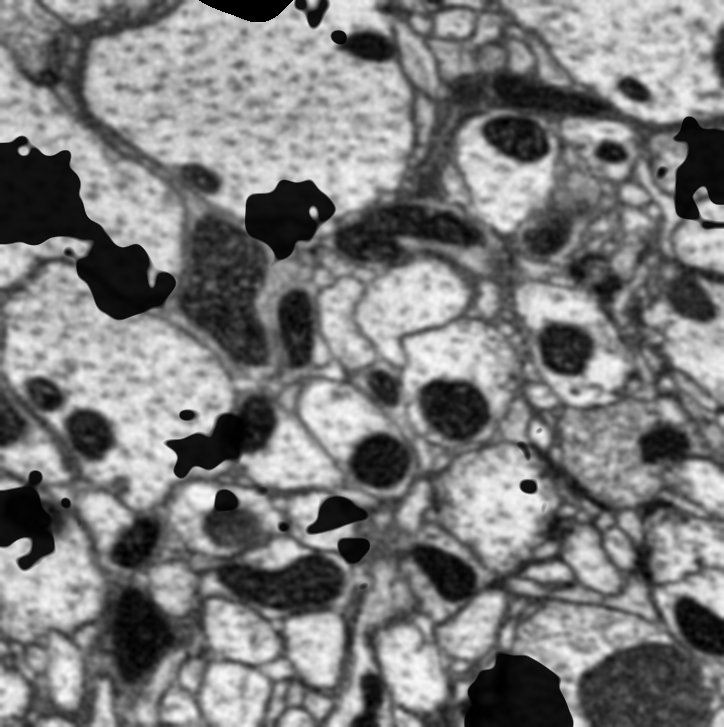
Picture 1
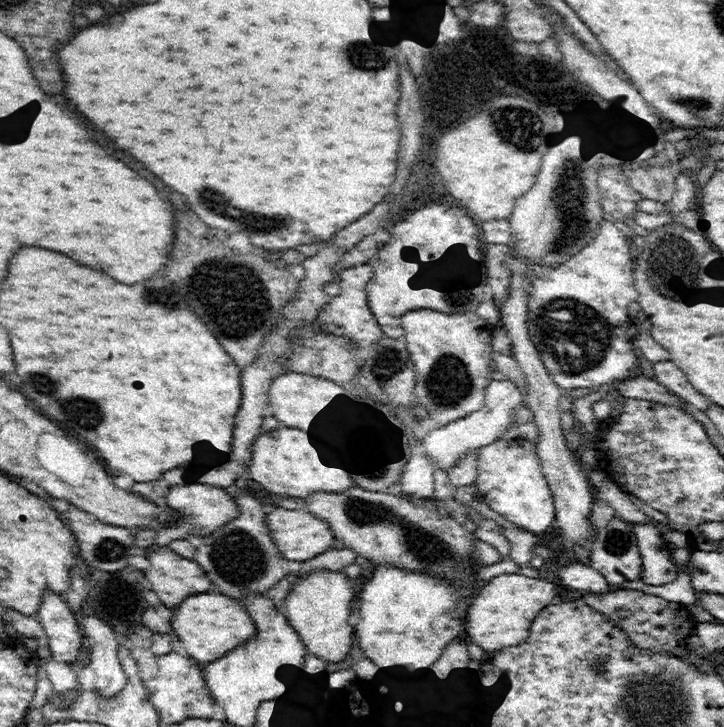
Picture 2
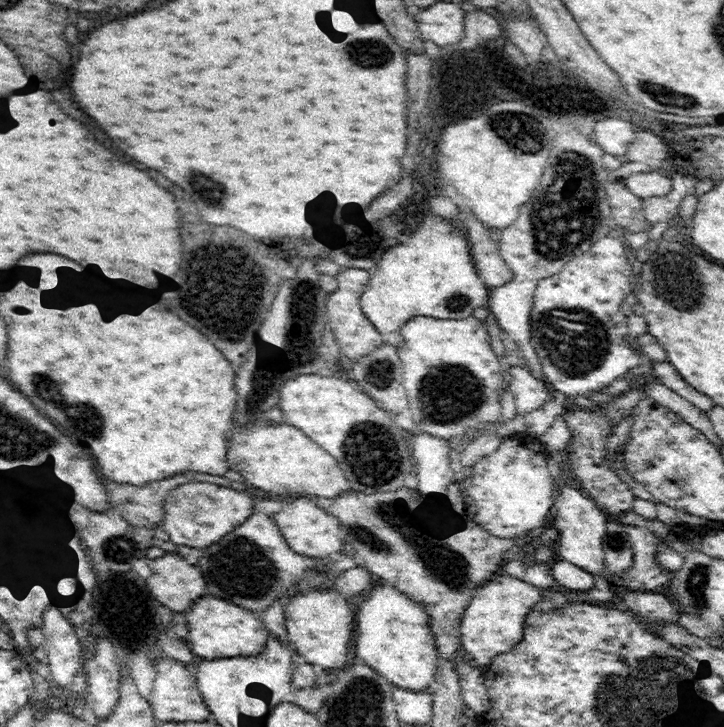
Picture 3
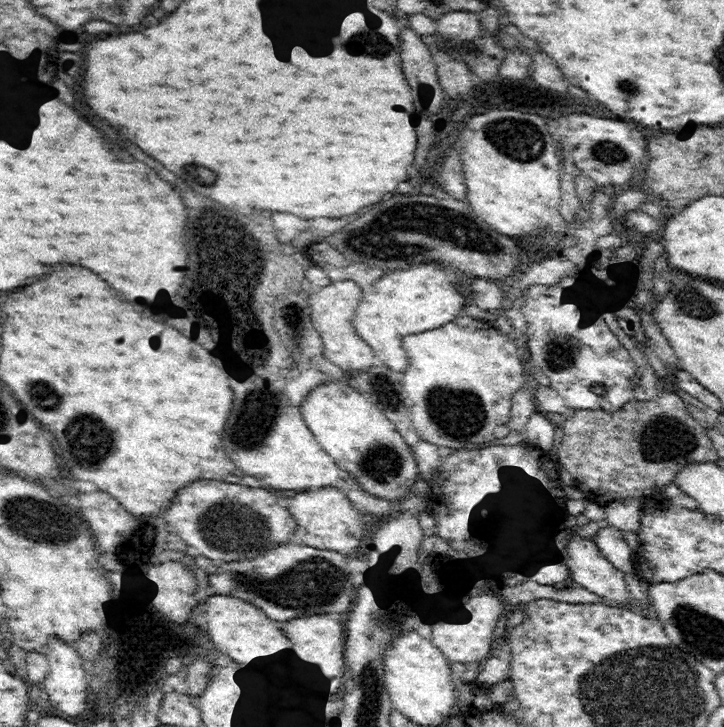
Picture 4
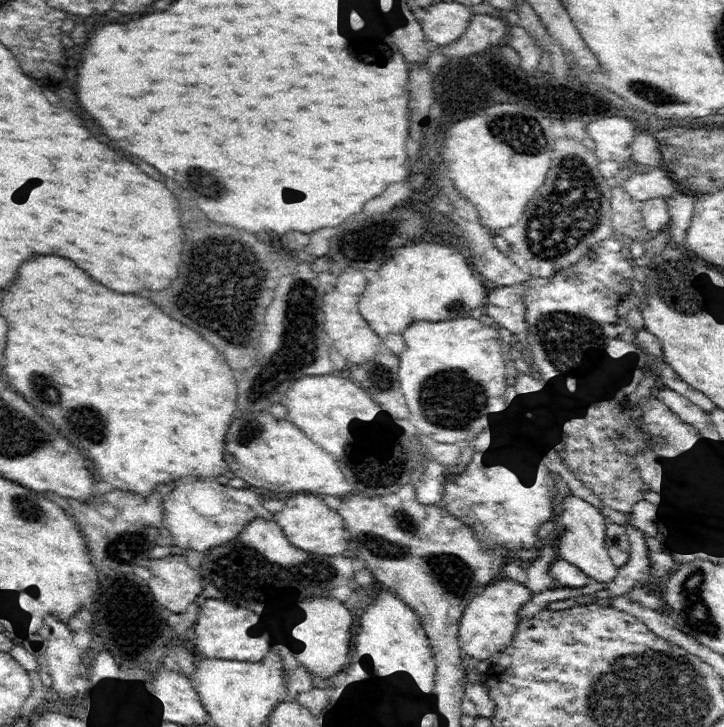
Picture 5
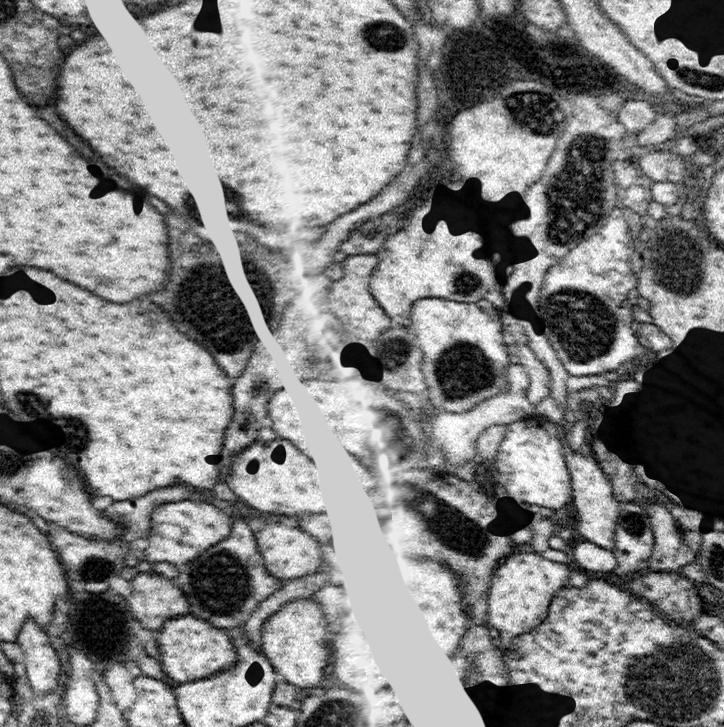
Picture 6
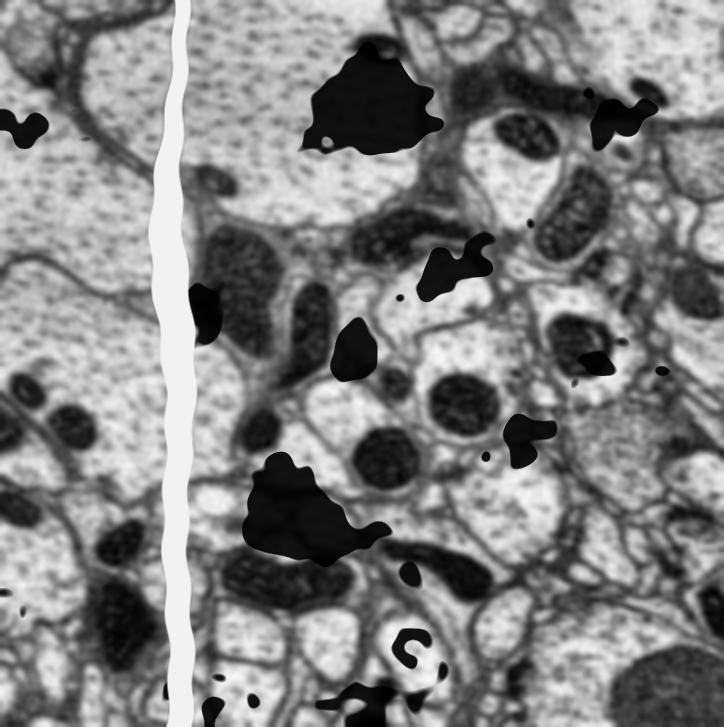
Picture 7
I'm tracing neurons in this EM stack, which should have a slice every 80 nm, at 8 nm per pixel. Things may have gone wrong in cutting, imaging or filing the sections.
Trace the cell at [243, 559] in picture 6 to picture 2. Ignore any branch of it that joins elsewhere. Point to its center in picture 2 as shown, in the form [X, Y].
[240, 558]

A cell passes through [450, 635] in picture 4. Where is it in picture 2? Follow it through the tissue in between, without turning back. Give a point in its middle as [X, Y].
[501, 614]

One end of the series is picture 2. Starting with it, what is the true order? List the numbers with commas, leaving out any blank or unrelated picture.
2, 6, 3, 5, 7, 1, 4

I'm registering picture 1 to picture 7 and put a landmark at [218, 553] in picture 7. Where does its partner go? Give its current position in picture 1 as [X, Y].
[207, 552]

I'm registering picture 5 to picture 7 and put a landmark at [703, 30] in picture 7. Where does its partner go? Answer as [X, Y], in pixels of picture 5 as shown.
[694, 30]

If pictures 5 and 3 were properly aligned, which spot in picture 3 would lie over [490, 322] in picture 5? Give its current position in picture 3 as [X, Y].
[490, 322]

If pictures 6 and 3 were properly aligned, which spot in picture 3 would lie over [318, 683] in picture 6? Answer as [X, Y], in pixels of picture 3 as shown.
[343, 660]

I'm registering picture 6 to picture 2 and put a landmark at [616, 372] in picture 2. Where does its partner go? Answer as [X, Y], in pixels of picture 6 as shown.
[622, 358]

